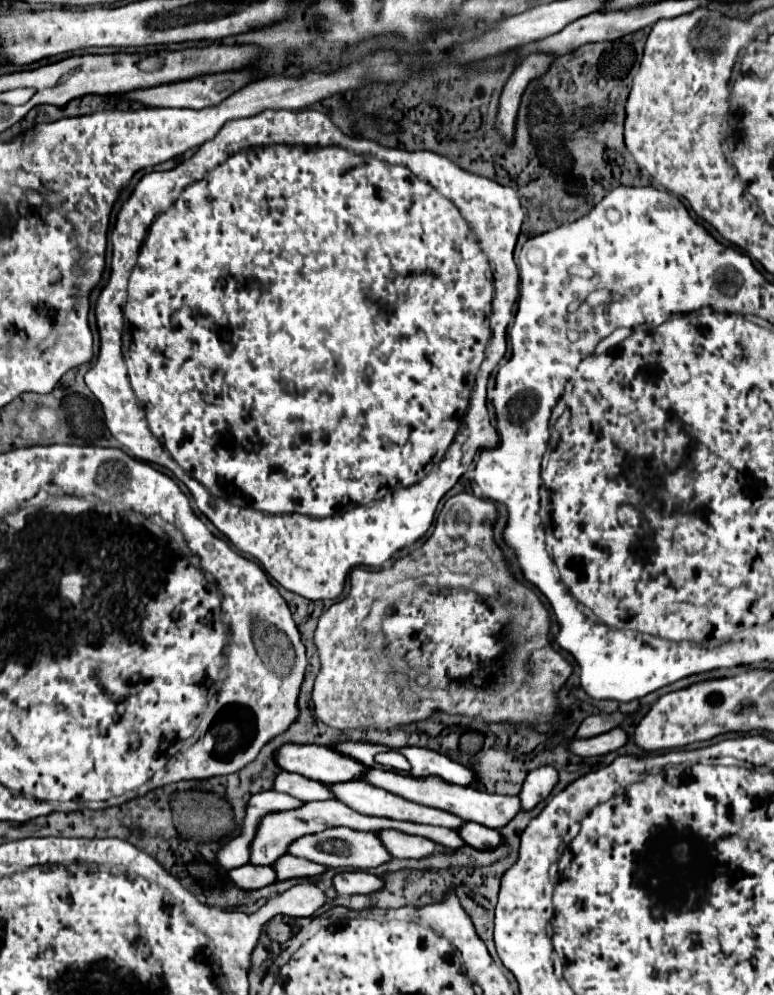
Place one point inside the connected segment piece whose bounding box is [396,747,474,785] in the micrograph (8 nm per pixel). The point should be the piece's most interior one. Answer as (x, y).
(423, 762)

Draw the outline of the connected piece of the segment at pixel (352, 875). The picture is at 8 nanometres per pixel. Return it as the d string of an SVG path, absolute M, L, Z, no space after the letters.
M344 871L334 875L332 885L340 895L354 895L354 893L378 891L382 889L384 881L368 871Z

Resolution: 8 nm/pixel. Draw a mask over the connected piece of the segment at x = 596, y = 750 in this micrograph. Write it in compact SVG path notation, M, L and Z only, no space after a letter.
M612 729L612 731L606 731L596 737L588 737L588 739L572 737L568 741L568 751L574 755L580 755L580 757L594 757L594 755L604 755L604 753L616 751L624 743L626 743L626 733L622 729Z

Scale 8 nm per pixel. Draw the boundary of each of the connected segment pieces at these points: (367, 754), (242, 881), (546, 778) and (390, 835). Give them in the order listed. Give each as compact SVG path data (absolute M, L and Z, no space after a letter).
M342 741L338 745L332 745L332 749L338 751L338 753L350 755L356 761L362 761L362 765L366 765L366 767L392 769L392 767L384 767L384 765L376 763L376 759L374 759L378 753L390 751L390 747L384 747L384 745L378 745L378 743L372 743L372 741Z
M248 863L238 869L230 869L226 873L226 881L238 889L252 891L252 889L262 889L262 887L274 883L276 877L274 877L274 869Z
M550 765L530 771L524 785L522 785L522 791L518 793L518 797L522 801L522 809L524 811L534 809L542 799L546 799L550 795L556 781L558 781L558 773Z
M382 831L376 833L382 841L382 845L386 845L386 851L392 857L406 857L406 859L422 859L428 857L432 853L438 851L450 851L448 847L440 847L424 837L416 837L416 835L408 835L408 833L398 833L398 831Z

